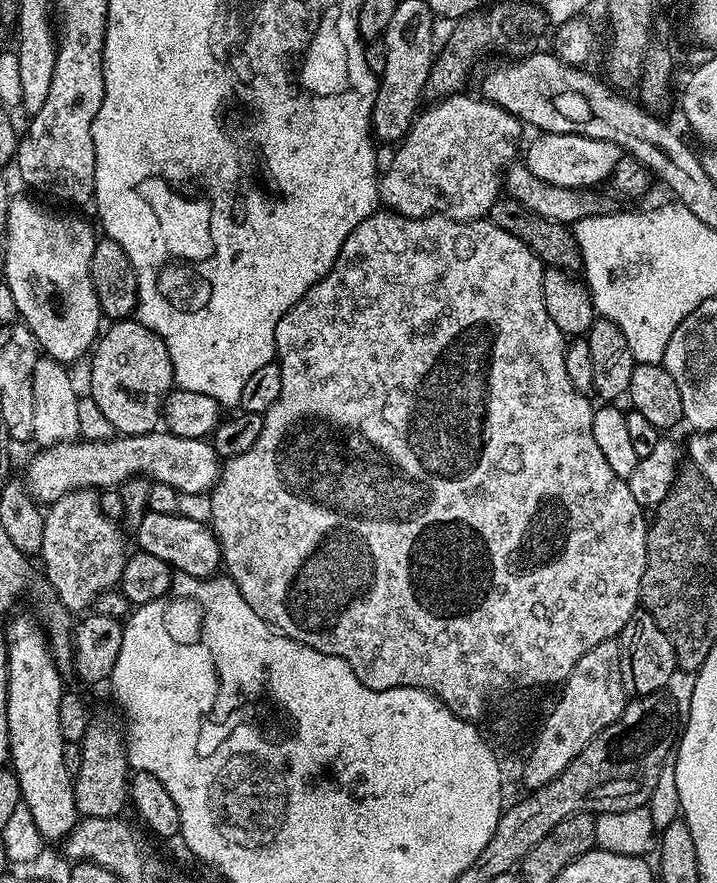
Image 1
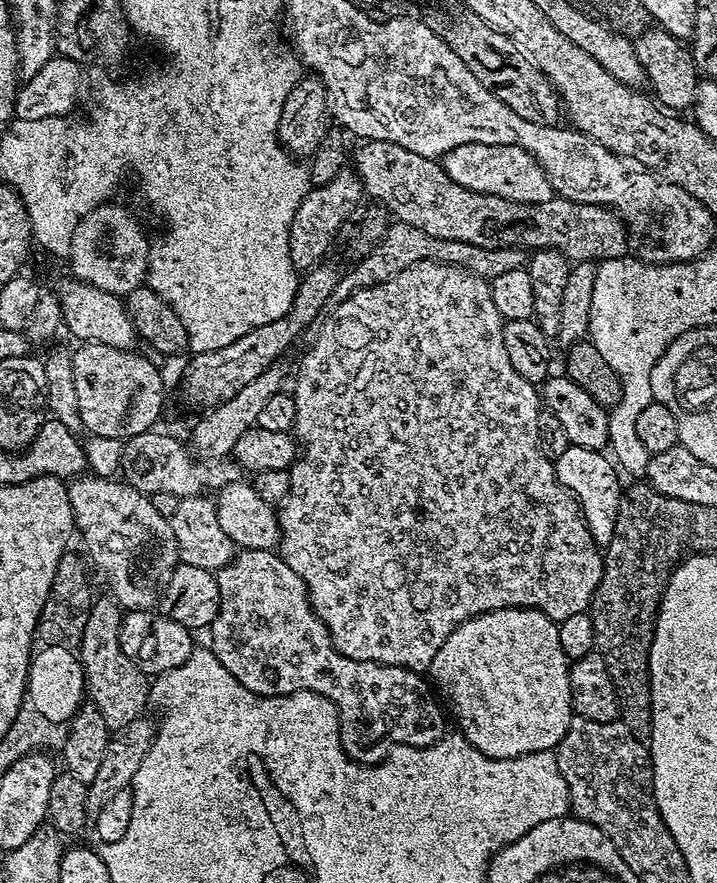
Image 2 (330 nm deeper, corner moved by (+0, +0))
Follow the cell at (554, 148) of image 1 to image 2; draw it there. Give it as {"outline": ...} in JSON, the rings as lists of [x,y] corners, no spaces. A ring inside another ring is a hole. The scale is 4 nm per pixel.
{"outline":[[[463,144],[445,154],[442,163],[446,174],[450,174],[458,186],[466,186],[466,190],[510,198],[523,204],[546,202],[554,196],[552,183],[540,163],[529,152],[513,144]]]}

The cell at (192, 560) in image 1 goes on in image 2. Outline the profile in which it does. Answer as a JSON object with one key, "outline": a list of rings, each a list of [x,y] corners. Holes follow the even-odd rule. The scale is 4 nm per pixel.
{"outline":[[[245,548],[233,555],[231,562],[219,568],[214,575],[218,582],[220,613],[210,626],[210,647],[218,662],[222,662],[222,666],[226,666],[226,670],[230,670],[230,674],[234,674],[234,678],[246,686],[246,690],[259,696],[317,692],[330,698],[340,715],[340,741],[344,753],[358,764],[378,764],[398,744],[425,748],[444,739],[445,709],[433,685],[421,673],[409,668],[346,658],[346,654],[339,652],[332,645],[326,626],[312,609],[302,578],[298,578],[298,574],[286,566],[279,551]]]}

